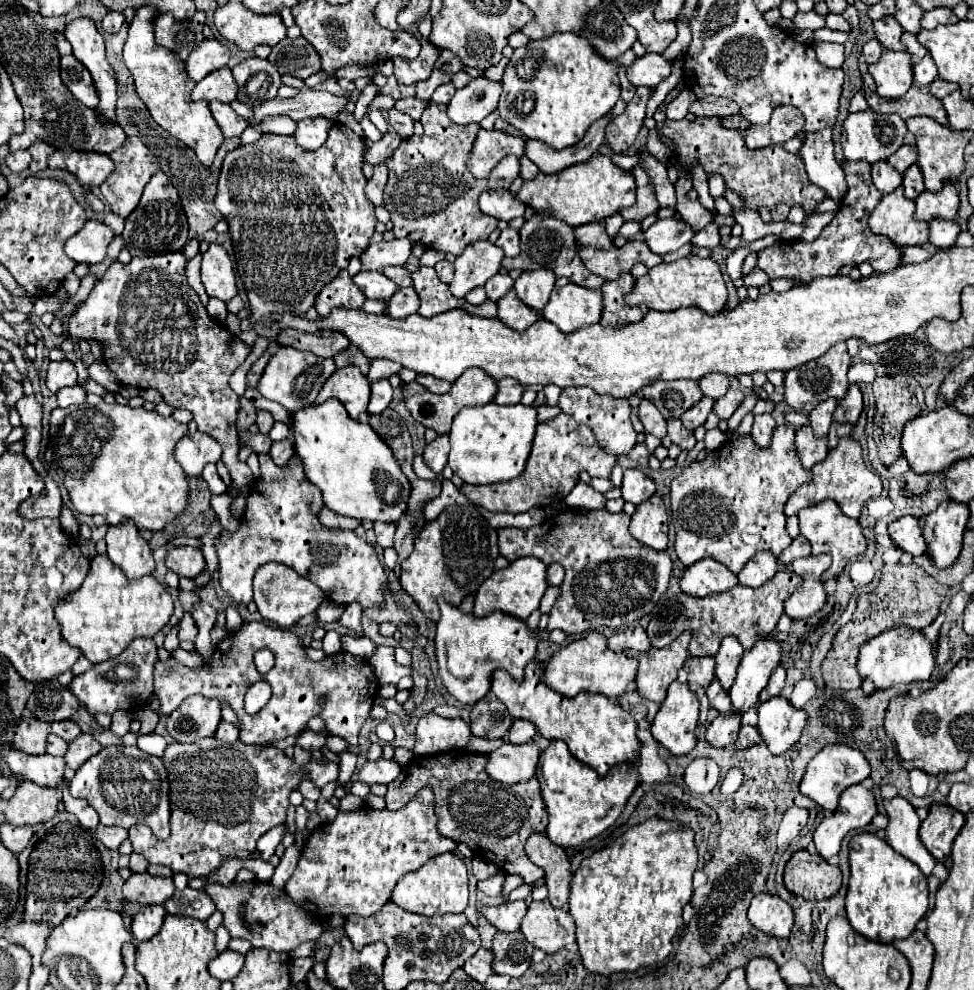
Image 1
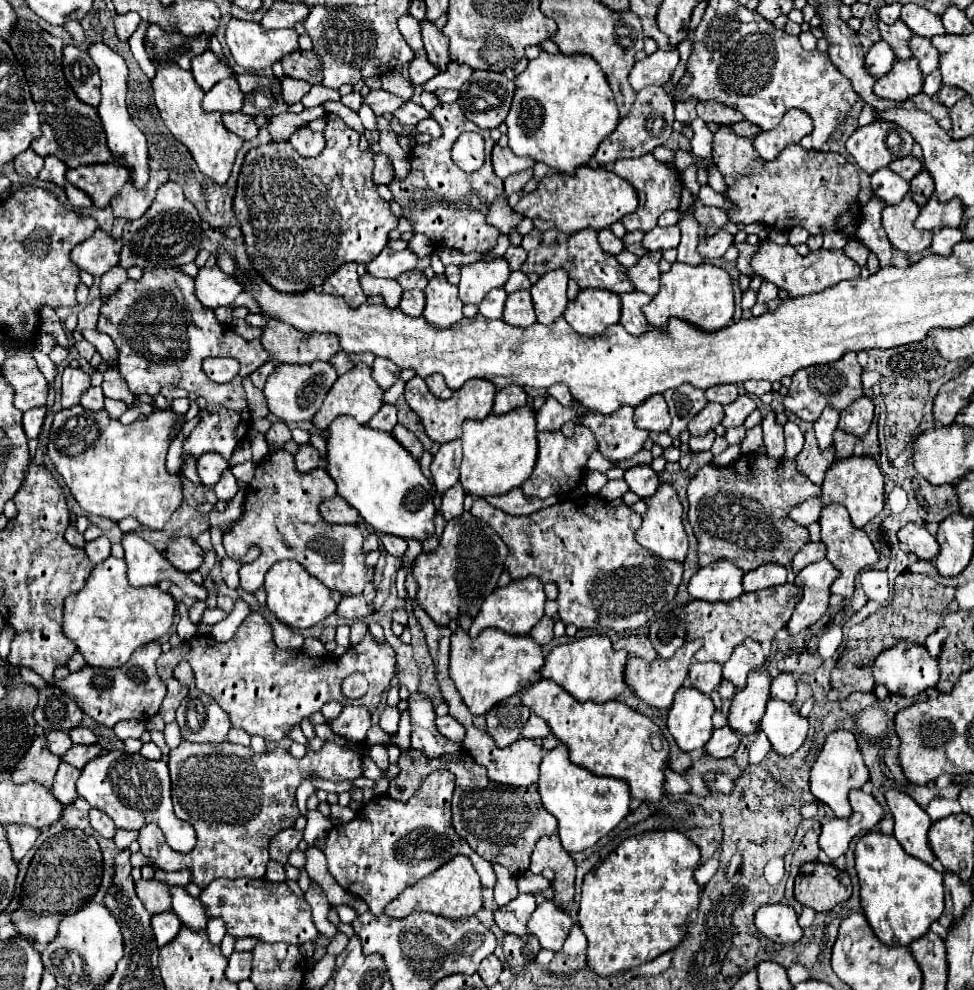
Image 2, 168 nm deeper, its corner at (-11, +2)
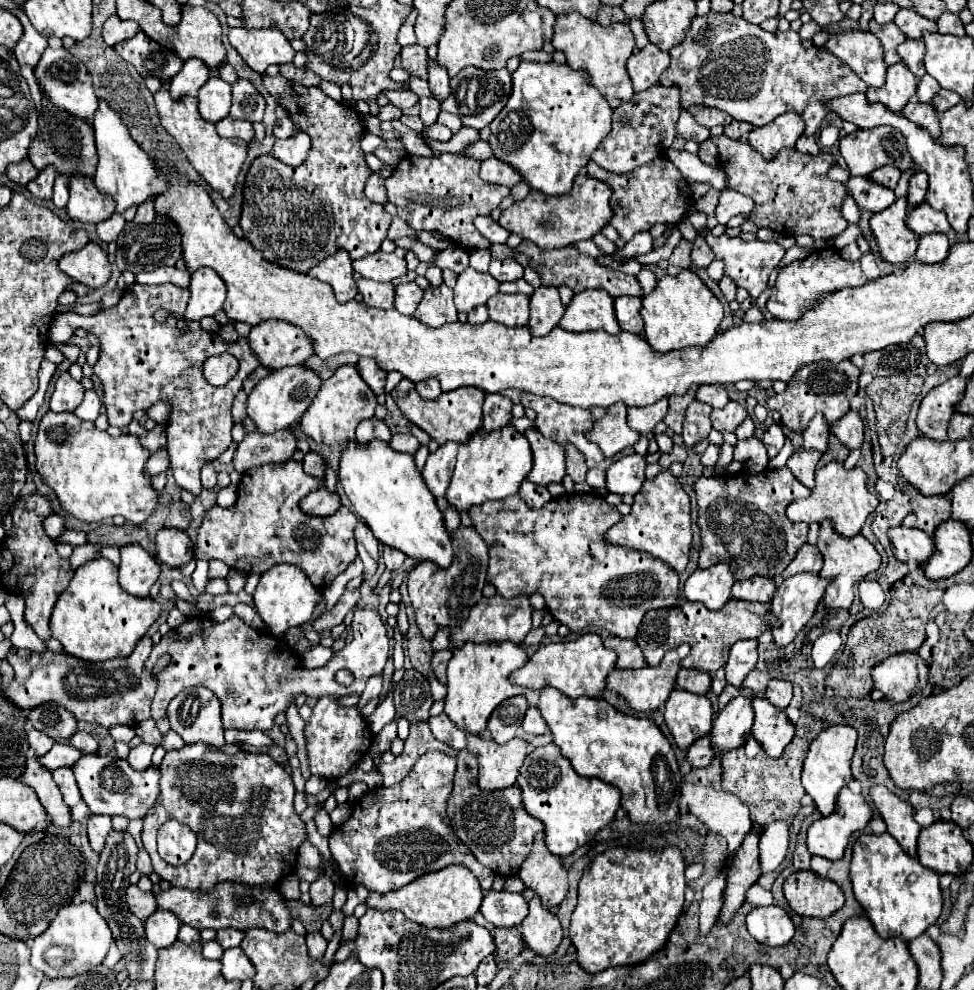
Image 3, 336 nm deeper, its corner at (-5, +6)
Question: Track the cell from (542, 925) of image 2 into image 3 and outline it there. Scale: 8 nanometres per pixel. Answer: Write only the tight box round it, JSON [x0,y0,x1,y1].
[522,896,562,956]

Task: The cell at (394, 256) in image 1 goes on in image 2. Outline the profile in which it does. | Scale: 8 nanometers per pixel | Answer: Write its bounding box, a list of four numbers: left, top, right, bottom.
[366,248,416,280]

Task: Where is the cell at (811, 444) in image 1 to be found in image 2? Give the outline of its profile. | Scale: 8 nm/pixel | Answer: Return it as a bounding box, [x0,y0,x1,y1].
[796,430,836,484]

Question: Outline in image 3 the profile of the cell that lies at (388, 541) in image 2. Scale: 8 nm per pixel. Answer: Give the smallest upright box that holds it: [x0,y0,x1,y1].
[382,546,404,570]

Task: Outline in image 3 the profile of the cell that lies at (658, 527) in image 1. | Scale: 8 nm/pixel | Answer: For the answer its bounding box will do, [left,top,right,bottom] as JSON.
[606,470,692,574]

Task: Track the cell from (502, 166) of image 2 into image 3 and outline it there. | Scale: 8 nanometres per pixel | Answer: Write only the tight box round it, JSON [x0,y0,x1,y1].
[480,156,522,188]

